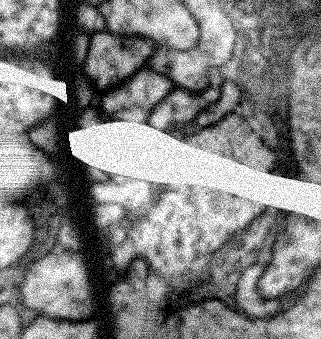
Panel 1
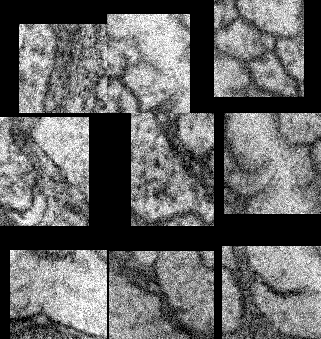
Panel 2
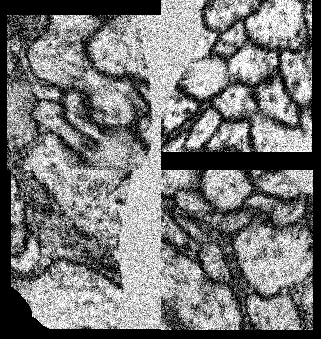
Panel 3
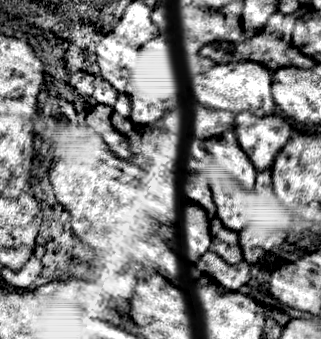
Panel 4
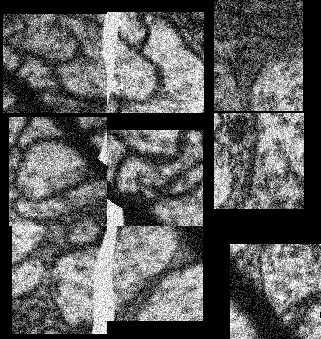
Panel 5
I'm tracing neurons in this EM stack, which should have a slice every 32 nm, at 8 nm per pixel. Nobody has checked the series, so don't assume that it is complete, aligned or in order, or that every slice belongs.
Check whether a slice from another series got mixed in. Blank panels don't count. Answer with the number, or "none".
none

